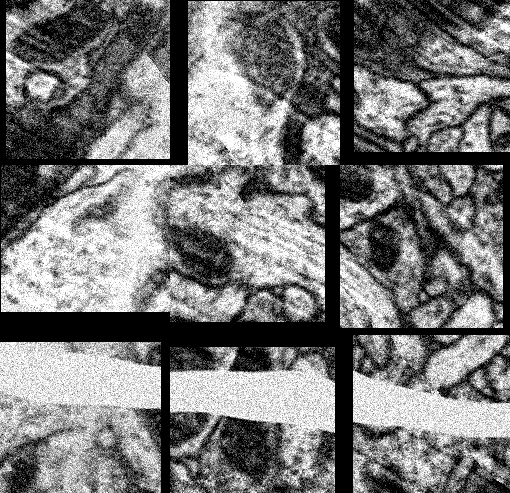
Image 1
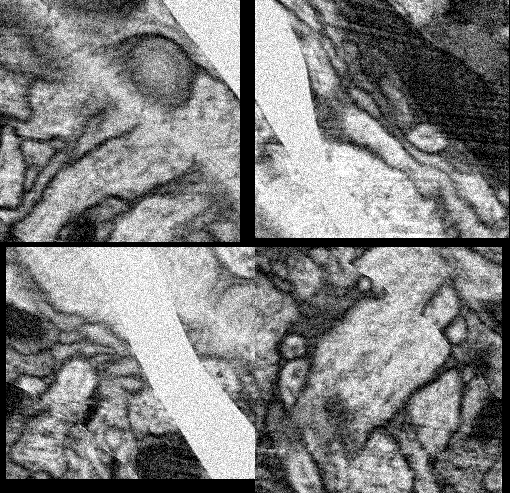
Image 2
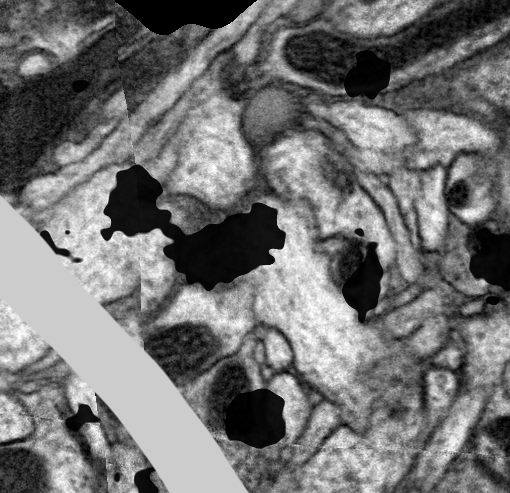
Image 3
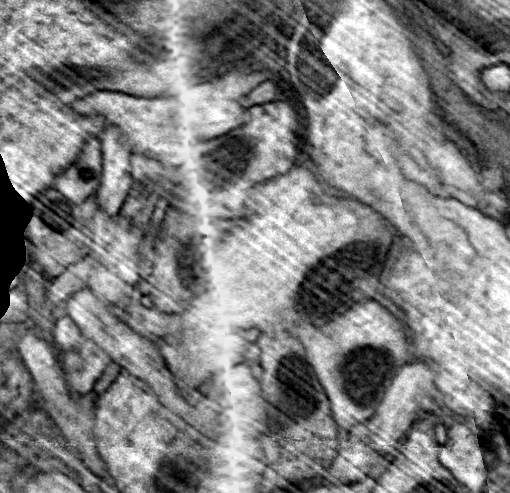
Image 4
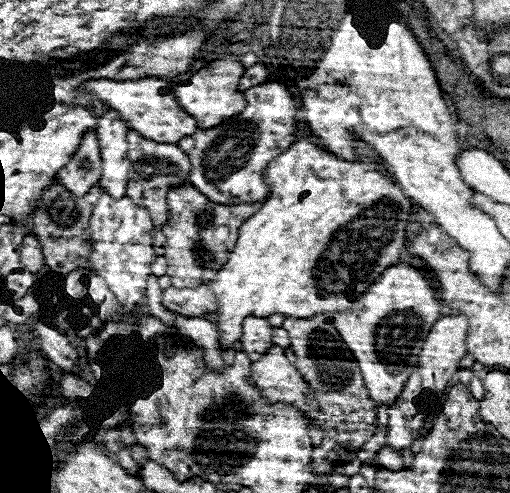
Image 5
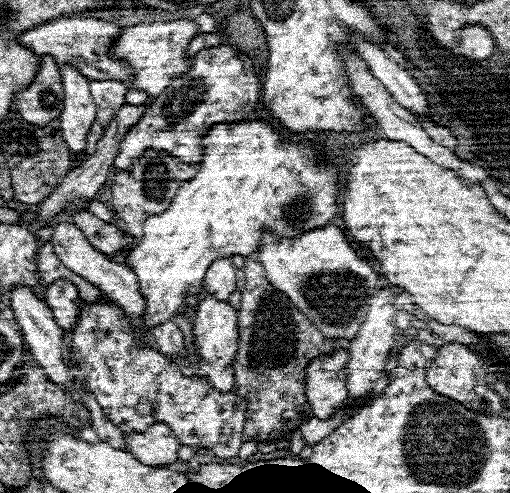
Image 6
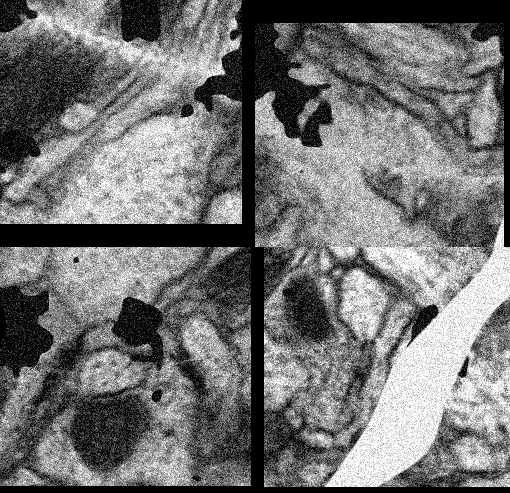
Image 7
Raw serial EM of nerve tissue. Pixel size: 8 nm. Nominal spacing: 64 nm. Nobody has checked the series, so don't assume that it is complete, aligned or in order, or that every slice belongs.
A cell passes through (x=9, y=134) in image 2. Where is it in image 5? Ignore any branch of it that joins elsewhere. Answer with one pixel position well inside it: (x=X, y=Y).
(x=112, y=132)

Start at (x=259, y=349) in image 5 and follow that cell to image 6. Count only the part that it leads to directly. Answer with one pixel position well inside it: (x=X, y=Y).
(x=221, y=280)

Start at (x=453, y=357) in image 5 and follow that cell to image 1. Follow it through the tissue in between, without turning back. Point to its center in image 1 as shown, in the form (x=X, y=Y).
(x=141, y=454)

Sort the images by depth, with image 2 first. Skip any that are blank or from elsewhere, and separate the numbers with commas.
2, 7, 3, 6, 1, 4, 5

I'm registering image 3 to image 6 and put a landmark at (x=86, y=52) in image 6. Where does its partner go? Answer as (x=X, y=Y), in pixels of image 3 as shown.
(x=425, y=143)

